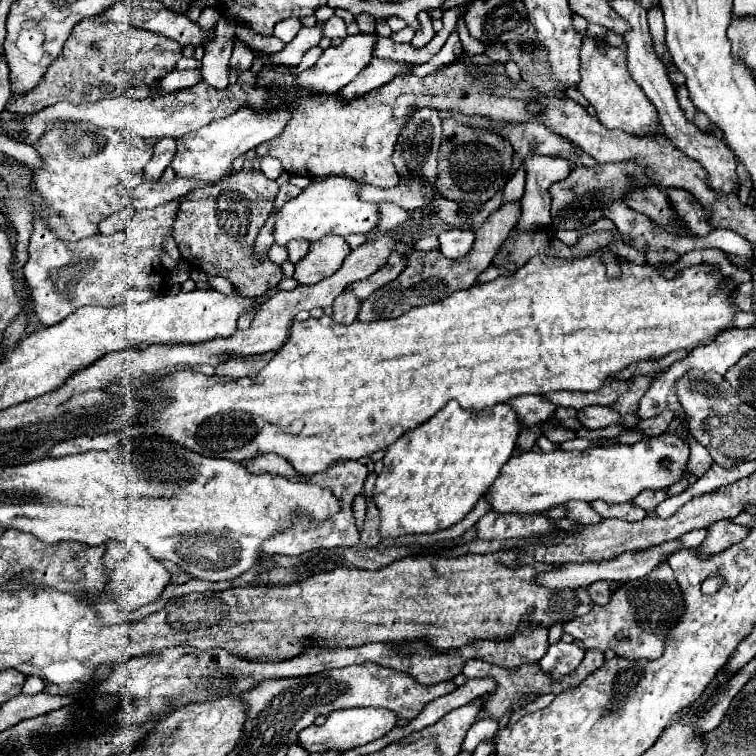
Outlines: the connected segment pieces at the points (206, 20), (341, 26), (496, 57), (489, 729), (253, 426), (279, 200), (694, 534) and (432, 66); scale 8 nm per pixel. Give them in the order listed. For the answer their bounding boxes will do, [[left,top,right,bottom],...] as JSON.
[[198,7,220,31],[322,15,348,39],[484,45,512,63],[462,719,498,751],[148,255,738,475],[275,184,302,208],[678,529,706,549],[414,29,464,77]]

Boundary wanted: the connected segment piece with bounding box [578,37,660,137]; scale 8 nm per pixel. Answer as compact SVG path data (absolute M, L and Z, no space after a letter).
M584 37L582 51L580 51L580 83L578 91L590 101L590 105L596 109L598 121L608 129L622 129L626 133L644 137L644 135L656 135L658 133L658 115L654 105L648 101L644 91L632 81L628 75L628 65L624 59L624 53L616 47L600 47L592 37Z

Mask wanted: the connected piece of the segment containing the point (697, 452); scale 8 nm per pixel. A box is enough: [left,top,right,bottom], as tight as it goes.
[687,436,713,478]

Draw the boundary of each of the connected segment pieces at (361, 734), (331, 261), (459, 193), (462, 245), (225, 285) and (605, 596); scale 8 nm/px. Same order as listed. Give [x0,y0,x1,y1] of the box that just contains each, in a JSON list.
[[300,707,398,753],[294,235,352,285],[436,119,514,205],[438,229,475,259],[208,276,237,295],[586,581,622,605]]

